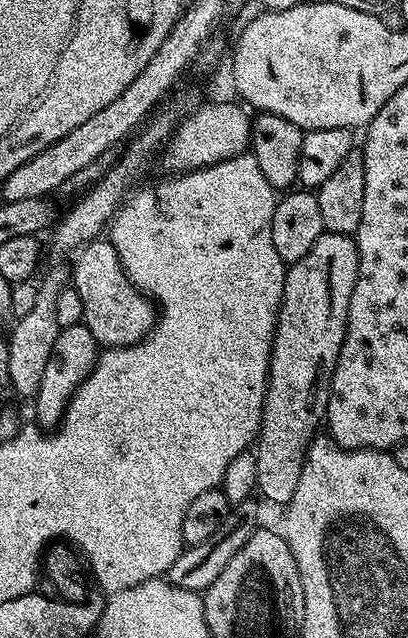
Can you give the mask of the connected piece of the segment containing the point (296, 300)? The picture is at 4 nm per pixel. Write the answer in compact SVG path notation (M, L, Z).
M325 231L318 243L314 243L314 247L302 255L302 259L287 266L284 274L284 294L280 315L276 319L276 337L272 340L272 358L268 368L268 390L264 396L258 444L254 449L259 496L264 496L280 507L287 506L294 499L294 491L298 491L298 479L302 479L308 447L318 436L319 429L316 428L319 425L321 428L328 411L328 390L332 388L332 372L346 335L350 295L354 295L359 262L356 242L349 234Z

